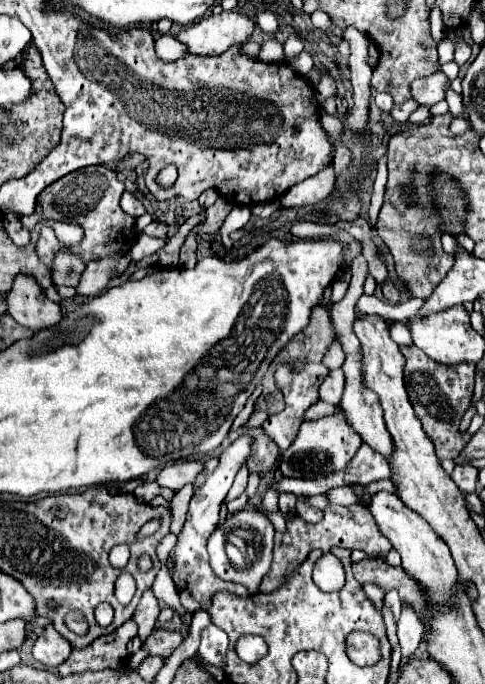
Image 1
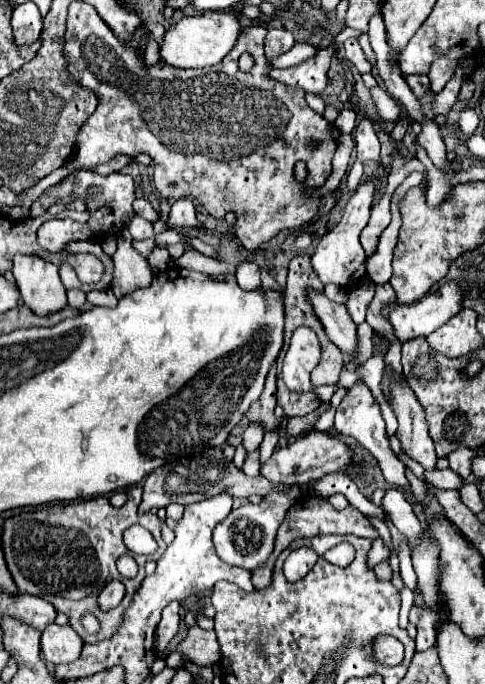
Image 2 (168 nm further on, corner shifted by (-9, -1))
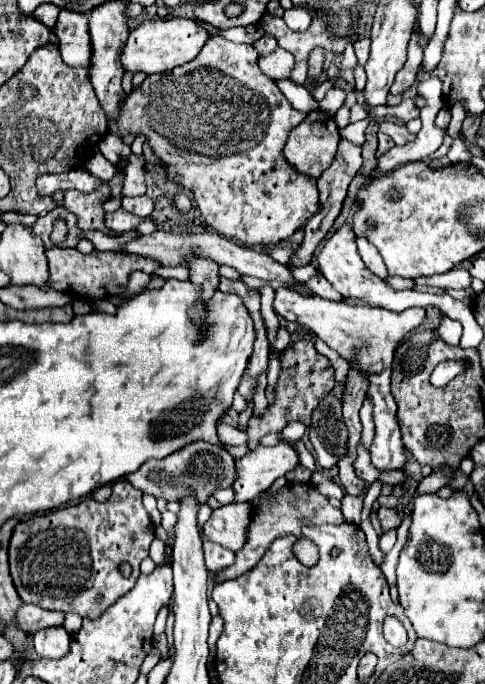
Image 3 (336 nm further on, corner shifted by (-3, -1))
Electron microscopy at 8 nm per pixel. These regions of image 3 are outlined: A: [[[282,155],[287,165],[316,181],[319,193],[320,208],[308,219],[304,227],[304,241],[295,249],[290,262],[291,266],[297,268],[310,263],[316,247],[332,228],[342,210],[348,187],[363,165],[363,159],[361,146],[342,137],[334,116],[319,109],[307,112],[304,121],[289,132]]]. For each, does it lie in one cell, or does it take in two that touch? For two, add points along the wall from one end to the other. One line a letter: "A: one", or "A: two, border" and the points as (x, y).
A: two, border (341, 136), (334, 159), (316, 182)

